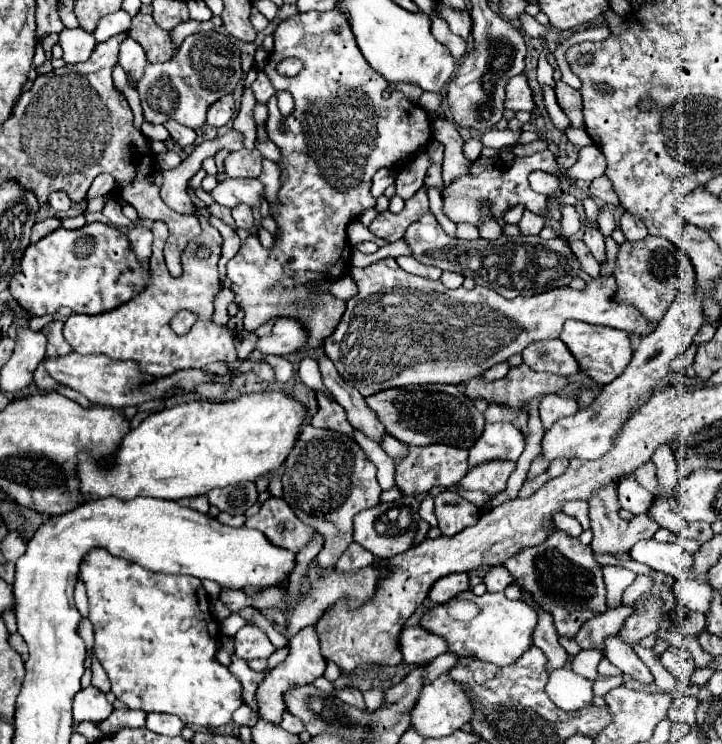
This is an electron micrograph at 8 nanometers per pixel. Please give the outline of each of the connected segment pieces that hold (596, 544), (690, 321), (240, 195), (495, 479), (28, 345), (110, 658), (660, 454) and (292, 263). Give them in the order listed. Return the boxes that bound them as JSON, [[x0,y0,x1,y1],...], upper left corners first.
[[589,483,659,553],[543,295,705,461],[211,179,263,207],[459,459,517,495],[1,306,47,393],[79,549,243,727],[653,445,679,499],[227,11,431,351]]

